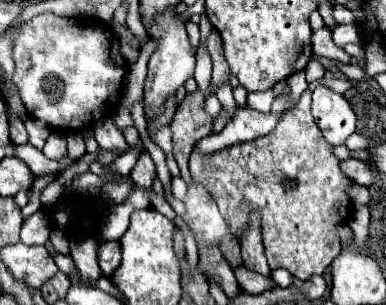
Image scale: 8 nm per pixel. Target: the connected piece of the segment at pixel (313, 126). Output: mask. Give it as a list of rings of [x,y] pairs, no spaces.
[[[309,89],[301,95],[299,103],[293,109],[283,113],[283,117],[277,121],[277,127],[269,135],[247,143],[235,143],[231,147],[213,153],[203,153],[199,149],[193,149],[189,159],[189,169],[191,169],[191,177],[203,183],[209,189],[209,193],[217,199],[217,205],[221,207],[221,213],[225,213],[225,217],[229,219],[235,237],[241,237],[249,221],[249,215],[239,213],[241,201],[247,201],[251,209],[257,209],[261,213],[265,257],[271,269],[283,267],[297,279],[305,281],[315,273],[323,275],[323,271],[341,253],[337,227],[345,223],[351,215],[353,203],[349,197],[349,187],[355,183],[343,173],[341,159],[333,153],[333,147],[325,141],[317,123],[313,121]]]

